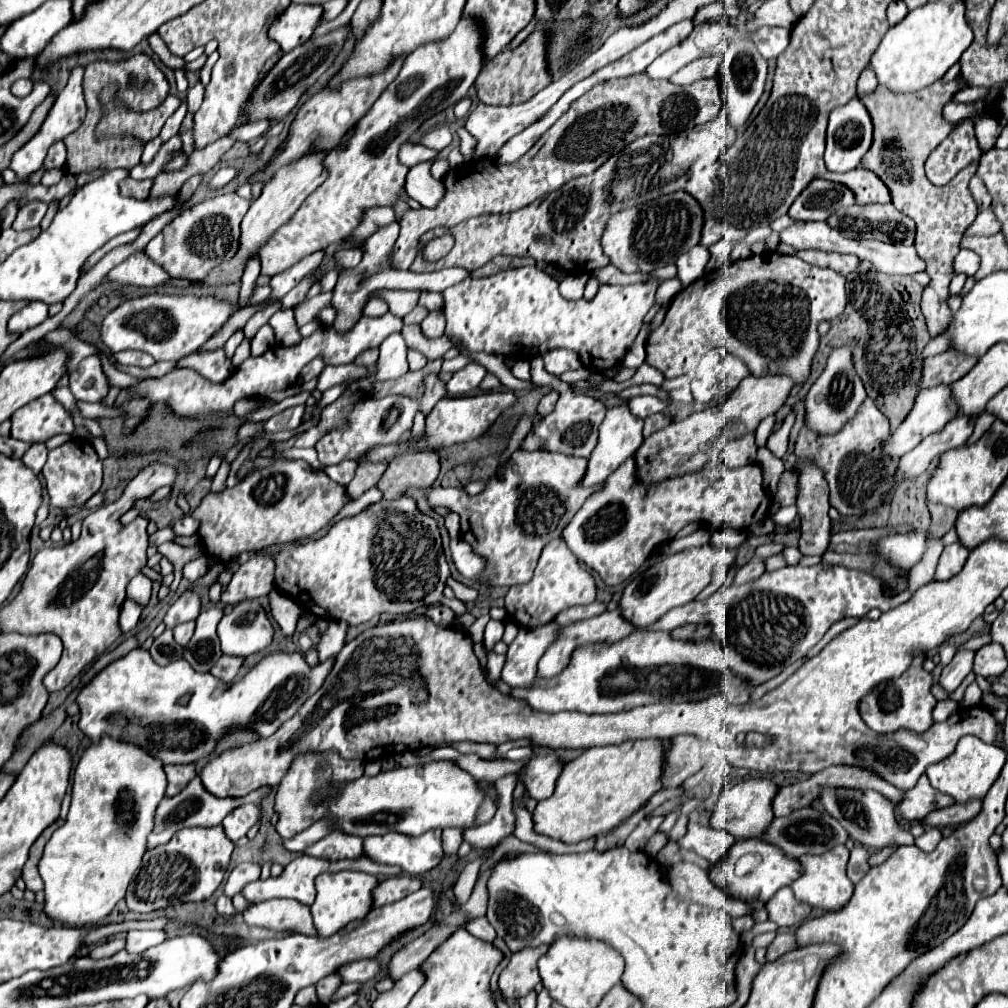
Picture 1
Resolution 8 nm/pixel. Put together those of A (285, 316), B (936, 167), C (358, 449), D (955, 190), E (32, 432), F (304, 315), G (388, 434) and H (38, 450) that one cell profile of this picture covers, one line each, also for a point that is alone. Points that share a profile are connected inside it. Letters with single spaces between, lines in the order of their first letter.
A
B
C G
D
E
F
H

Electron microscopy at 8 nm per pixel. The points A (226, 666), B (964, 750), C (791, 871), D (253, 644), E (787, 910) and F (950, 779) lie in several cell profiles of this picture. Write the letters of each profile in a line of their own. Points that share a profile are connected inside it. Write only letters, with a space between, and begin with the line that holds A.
A
B F
C
D
E

